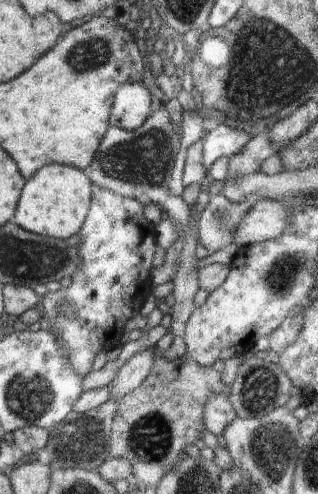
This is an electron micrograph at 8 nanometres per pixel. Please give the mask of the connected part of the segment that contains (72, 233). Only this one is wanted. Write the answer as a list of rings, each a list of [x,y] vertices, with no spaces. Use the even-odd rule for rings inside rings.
[[[49,164],[42,170],[35,172],[23,188],[23,196],[16,208],[13,223],[24,230],[62,239],[67,242],[73,241],[82,230],[84,218],[87,218],[92,200],[92,186],[88,176],[65,164]]]

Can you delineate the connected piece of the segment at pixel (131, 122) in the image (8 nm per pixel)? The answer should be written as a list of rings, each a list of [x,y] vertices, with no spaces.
[[[124,84],[115,96],[111,112],[111,126],[124,130],[140,128],[155,109],[156,100],[148,91],[146,84]]]

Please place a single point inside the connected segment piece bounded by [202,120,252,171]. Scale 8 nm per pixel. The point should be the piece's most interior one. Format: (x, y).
(225, 141)

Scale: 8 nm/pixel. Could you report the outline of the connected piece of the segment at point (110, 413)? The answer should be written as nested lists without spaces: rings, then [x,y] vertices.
[[[109,398],[102,406],[84,412],[71,412],[62,423],[55,424],[49,429],[49,439],[46,450],[51,456],[49,466],[51,469],[58,467],[71,469],[86,469],[94,471],[94,464],[101,464],[109,457],[111,444],[111,428],[119,401]]]

